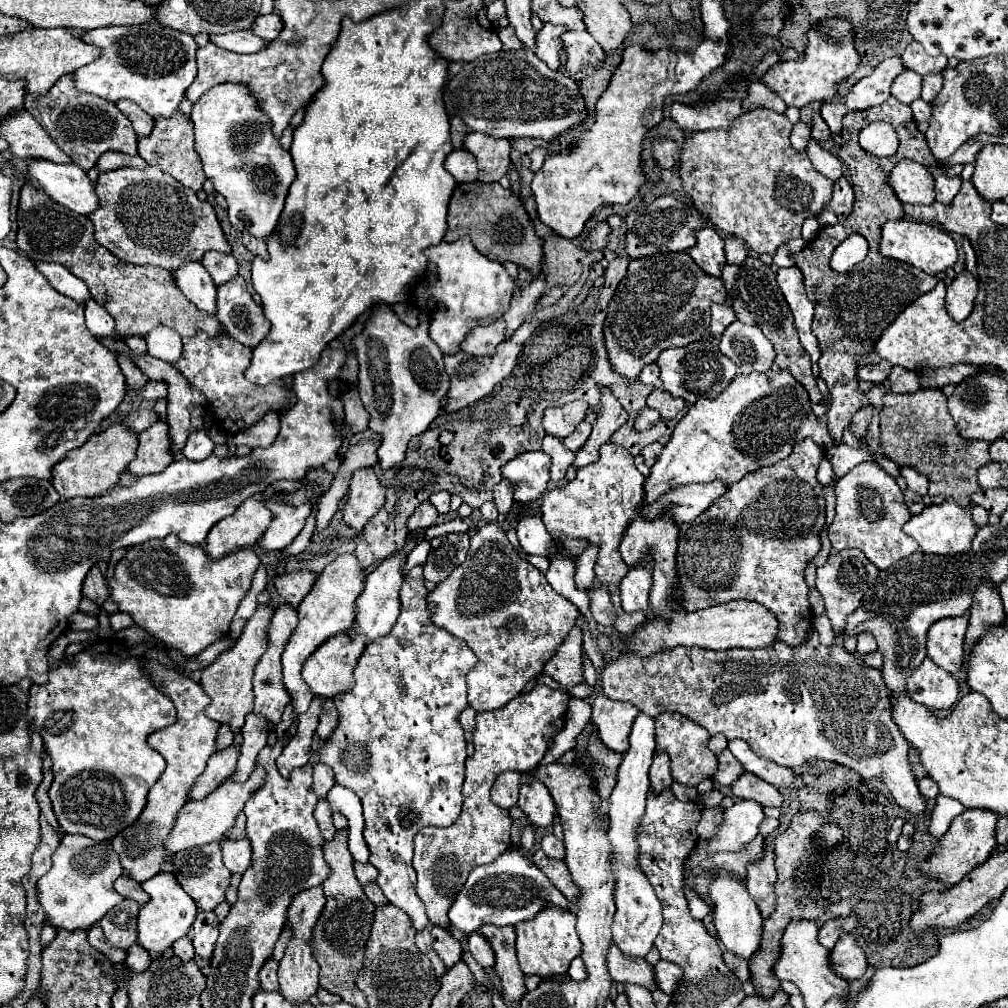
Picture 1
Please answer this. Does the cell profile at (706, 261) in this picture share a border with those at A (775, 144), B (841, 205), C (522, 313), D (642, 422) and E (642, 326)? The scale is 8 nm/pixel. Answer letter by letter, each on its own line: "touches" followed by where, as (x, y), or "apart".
A: touches (716, 229)
B: apart
C: apart
D: apart
E: touches (700, 267)

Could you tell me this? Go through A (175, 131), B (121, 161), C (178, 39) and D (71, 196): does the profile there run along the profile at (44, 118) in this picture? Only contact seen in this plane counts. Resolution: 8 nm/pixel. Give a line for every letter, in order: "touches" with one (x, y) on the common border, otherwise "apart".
A: touches (137, 145)
B: touches (115, 151)
C: touches (90, 93)
D: touches (80, 166)

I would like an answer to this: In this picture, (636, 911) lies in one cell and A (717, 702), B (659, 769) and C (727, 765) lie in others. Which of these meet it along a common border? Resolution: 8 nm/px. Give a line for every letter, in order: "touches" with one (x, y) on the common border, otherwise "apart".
A: touches (647, 715)
B: touches (649, 770)
C: apart

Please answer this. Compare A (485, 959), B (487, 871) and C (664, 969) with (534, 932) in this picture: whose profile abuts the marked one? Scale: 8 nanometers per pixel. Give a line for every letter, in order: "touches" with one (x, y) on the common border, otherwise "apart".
A: apart
B: touches (542, 909)
C: apart

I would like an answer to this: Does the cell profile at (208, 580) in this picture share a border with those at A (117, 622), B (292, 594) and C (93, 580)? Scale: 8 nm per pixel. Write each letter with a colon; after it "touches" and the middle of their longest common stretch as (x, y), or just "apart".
A: touches (128, 615)
B: apart
C: touches (107, 588)

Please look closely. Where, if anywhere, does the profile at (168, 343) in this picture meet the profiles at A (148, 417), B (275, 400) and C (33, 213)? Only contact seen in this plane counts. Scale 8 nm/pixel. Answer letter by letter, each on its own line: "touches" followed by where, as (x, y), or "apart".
A: apart
B: touches (181, 352)
C: touches (168, 327)

